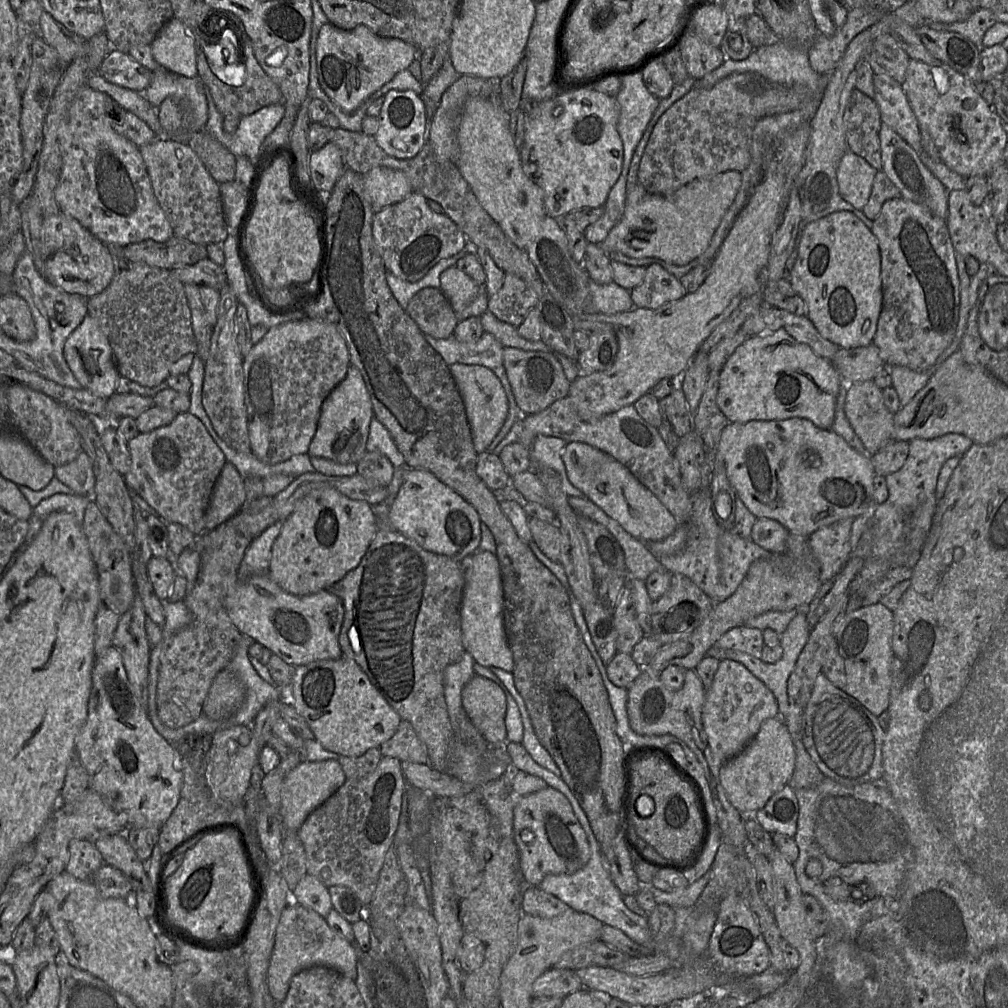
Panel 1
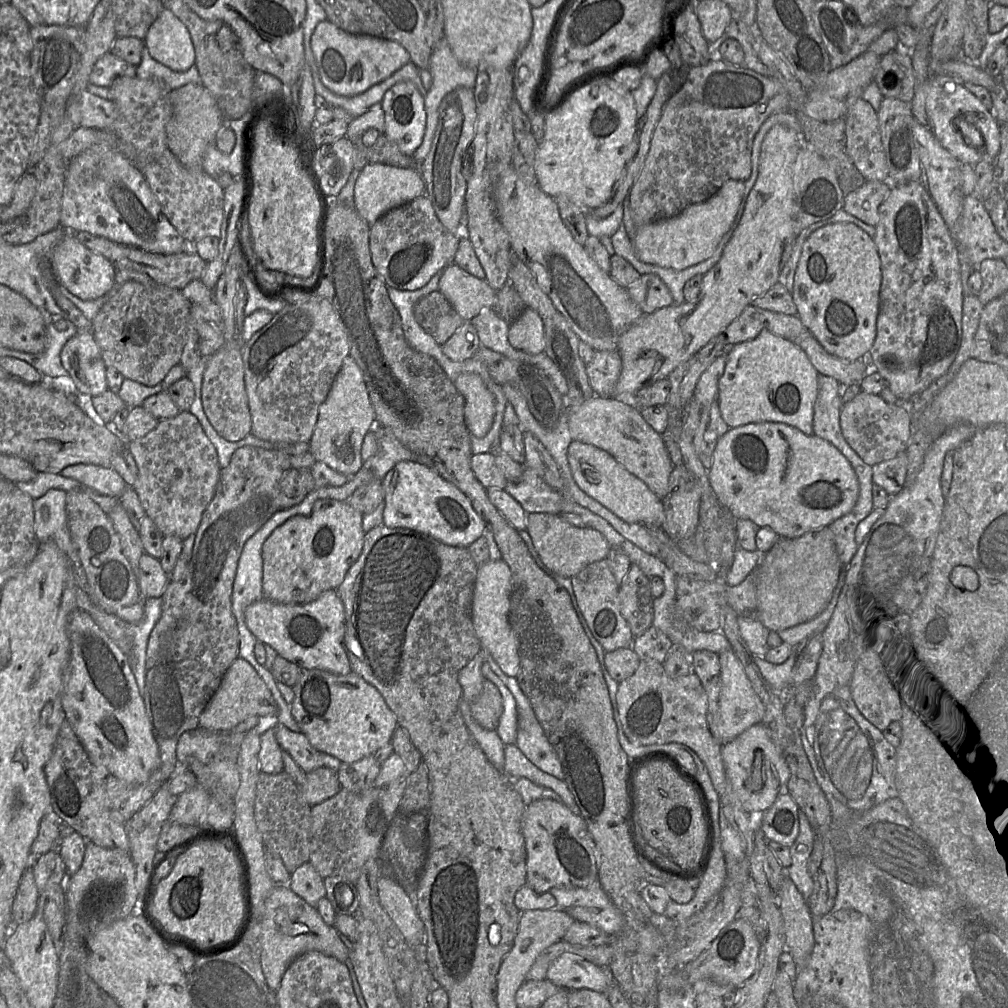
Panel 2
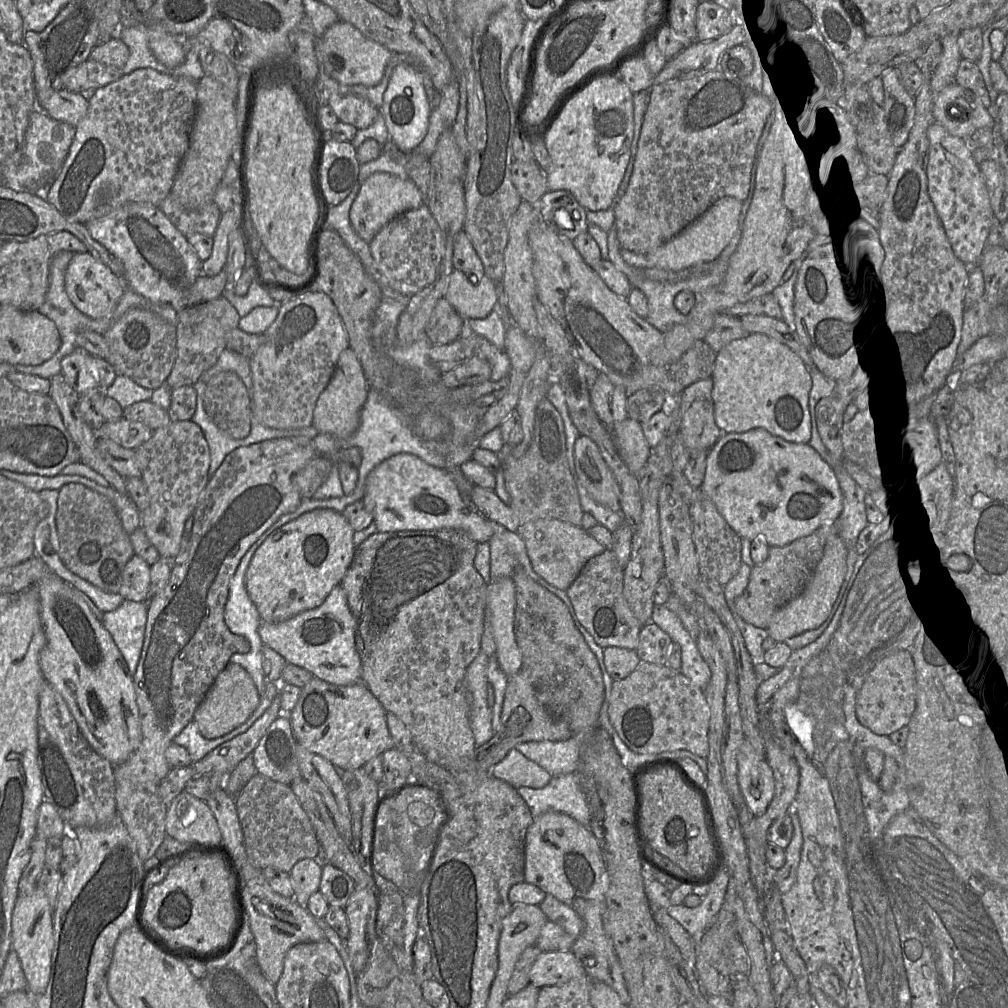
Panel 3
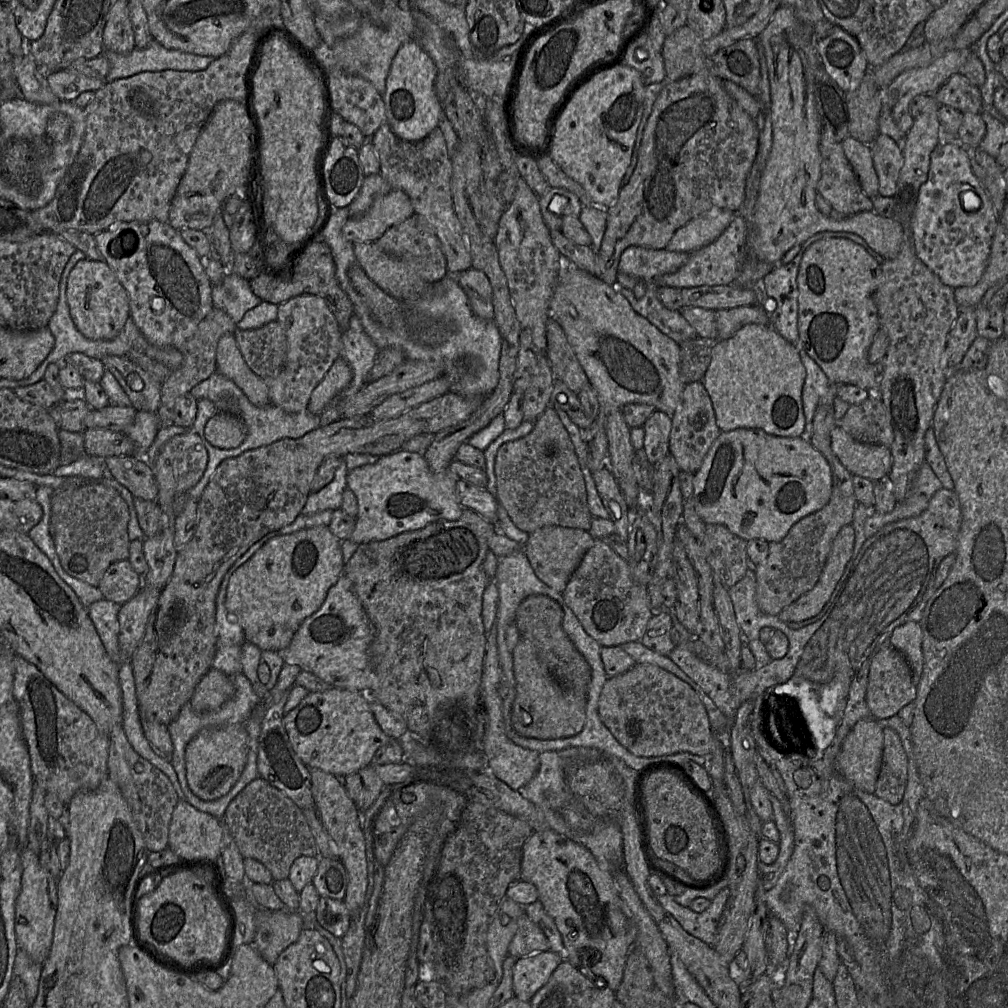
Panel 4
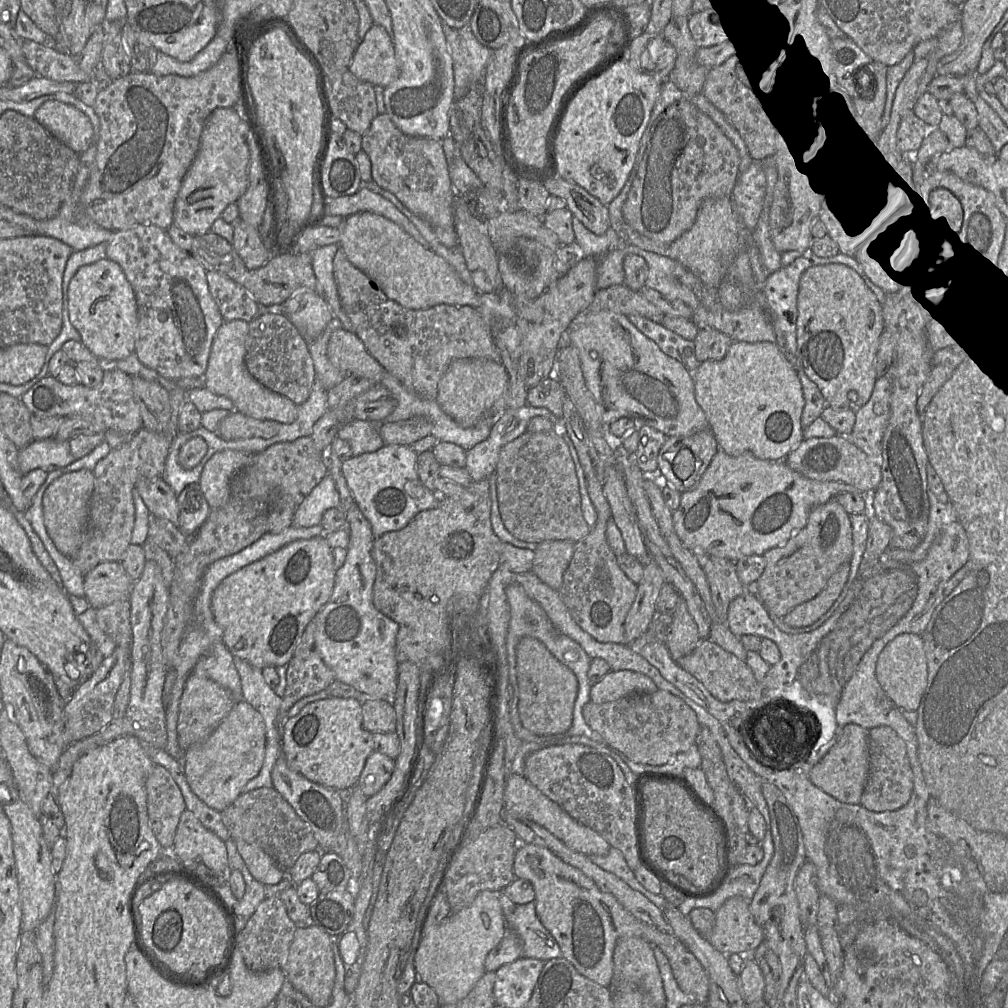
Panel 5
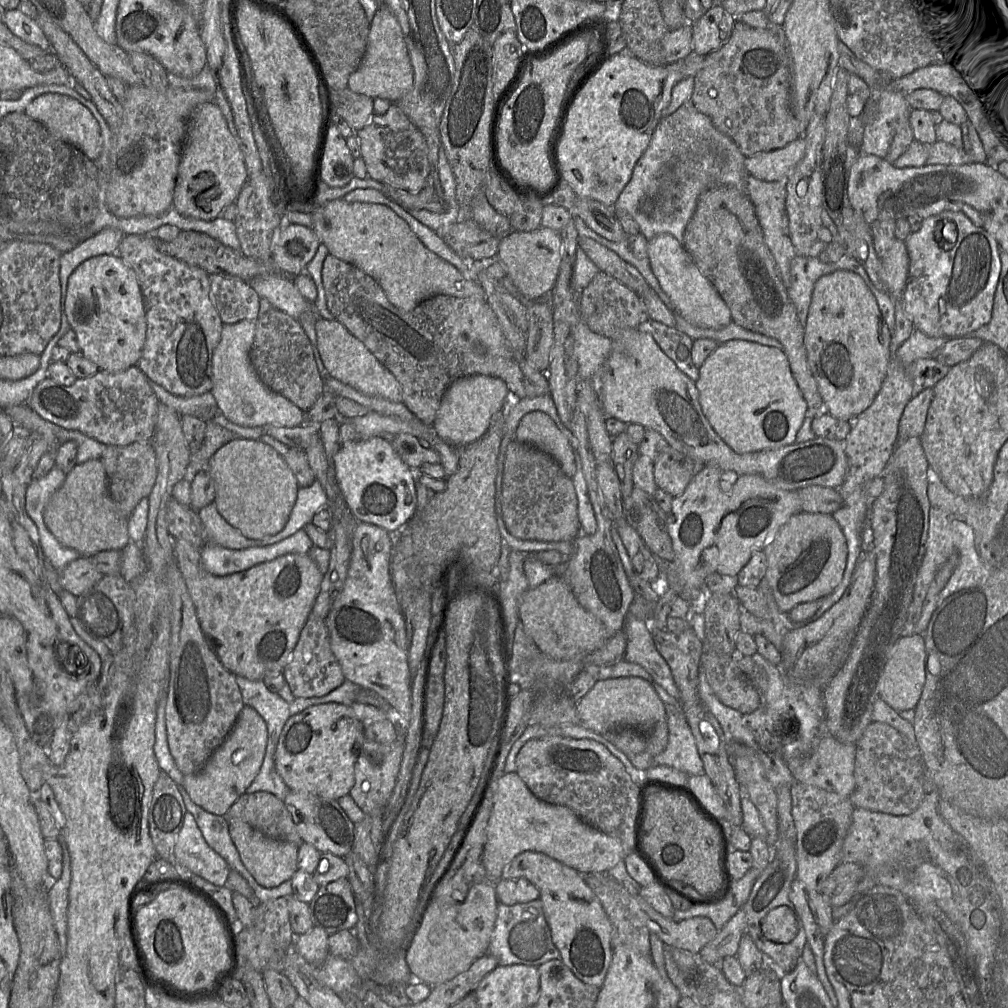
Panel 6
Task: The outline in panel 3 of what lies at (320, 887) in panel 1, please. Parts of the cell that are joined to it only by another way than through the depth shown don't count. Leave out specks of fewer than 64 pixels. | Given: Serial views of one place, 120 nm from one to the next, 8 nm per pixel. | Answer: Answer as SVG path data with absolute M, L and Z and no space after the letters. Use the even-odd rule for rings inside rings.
M302 859L290 871L293 883L294 899L301 906L306 907L309 897L316 891L322 876L322 862L320 859Z

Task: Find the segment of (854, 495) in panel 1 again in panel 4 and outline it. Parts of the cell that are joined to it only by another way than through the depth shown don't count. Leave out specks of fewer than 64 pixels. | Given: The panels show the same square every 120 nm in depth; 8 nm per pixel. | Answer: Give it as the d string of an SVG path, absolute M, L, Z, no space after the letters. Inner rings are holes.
M758 428L720 432L695 472L691 501L704 524L724 525L749 541L779 542L802 518L823 508L832 494L832 470L805 437L781 437Z

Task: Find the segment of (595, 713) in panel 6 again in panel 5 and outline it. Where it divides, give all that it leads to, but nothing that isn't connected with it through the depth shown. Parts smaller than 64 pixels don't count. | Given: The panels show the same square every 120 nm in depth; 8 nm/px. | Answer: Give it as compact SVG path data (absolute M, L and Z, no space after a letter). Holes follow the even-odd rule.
M630 670L610 671L591 686L590 701L602 704L632 693L651 694L658 689L657 685L642 673Z

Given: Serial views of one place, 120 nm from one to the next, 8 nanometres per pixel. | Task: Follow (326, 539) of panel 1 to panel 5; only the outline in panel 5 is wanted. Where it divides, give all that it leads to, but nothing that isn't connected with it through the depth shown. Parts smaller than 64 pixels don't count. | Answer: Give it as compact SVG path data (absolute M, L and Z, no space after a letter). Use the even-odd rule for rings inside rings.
M325 534L313 537L311 539L301 539L291 542L279 550L253 562L231 575L224 578L215 588L211 596L211 611L215 622L221 627L223 636L222 642L232 654L233 657L238 657L245 660L254 667L263 669L267 666L278 667L288 665L289 661L294 655L294 651L303 635L303 632L308 623L317 615L323 606L329 601L336 579L337 570L334 566L333 549L326 541Z

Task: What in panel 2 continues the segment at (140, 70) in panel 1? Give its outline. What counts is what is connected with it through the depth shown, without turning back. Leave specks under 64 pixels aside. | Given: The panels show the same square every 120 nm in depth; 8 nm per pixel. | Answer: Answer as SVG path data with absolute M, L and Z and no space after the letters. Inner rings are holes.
M108 52L95 64L89 82L96 86L109 88L119 78L137 77L136 67Z

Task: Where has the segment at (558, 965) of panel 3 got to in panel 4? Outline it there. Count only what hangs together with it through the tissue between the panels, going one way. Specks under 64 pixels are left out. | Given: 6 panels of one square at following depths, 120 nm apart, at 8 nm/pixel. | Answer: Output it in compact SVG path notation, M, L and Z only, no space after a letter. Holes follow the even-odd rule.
M550 950L517 959L513 967L513 997L530 1001L563 960L562 955Z

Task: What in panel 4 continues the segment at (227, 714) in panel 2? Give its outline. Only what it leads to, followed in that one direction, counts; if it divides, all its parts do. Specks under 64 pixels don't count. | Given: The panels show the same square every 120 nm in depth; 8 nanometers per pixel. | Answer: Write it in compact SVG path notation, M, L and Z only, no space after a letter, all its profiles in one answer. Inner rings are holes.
M211 668L191 704L196 712L207 712L219 709L230 700L235 693L235 687L229 675L220 670Z

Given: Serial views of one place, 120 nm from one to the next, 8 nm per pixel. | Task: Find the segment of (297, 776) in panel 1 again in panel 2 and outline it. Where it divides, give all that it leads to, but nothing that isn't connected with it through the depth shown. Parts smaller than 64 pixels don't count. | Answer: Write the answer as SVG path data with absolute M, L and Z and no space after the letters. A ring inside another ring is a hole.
M325 766L320 767L306 774L306 781L299 789L309 806L322 803L340 791L338 772Z

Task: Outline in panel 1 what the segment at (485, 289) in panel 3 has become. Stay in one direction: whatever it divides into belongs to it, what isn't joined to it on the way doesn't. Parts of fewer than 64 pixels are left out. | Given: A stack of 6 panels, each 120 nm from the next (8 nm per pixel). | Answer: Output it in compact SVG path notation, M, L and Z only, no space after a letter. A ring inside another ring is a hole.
M451 266L440 276L440 288L448 298L455 313L462 312L483 290L470 276L456 266Z

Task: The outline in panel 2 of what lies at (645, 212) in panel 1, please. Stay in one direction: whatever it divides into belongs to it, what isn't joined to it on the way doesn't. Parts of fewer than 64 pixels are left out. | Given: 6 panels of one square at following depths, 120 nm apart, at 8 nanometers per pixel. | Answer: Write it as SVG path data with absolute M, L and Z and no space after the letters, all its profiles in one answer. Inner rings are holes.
M729 179L706 201L691 204L676 216L638 227L631 241L636 256L644 263L676 270L706 260L731 228L744 192L745 181Z

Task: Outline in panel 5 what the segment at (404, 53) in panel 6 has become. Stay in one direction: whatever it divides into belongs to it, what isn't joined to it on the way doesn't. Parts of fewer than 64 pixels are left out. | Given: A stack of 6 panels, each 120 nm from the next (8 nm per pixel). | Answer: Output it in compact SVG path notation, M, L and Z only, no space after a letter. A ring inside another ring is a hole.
M371 26L355 52L349 70L374 87L386 88L398 78L399 68L392 37L382 26Z

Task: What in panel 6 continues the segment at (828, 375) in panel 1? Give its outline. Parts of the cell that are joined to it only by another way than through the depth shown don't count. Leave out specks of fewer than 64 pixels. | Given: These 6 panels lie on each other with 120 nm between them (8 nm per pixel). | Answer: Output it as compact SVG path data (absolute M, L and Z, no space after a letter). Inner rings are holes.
M744 339L719 343L699 367L695 385L705 417L735 452L773 449L796 442L807 403L780 348Z

